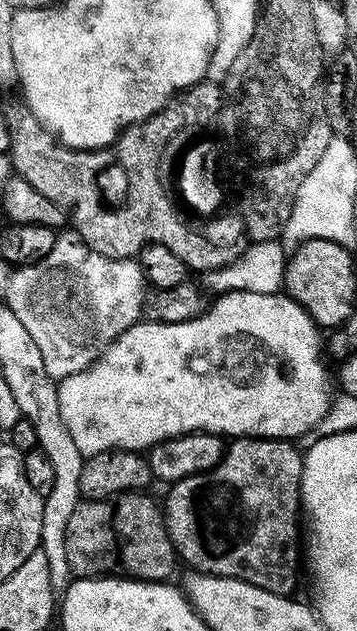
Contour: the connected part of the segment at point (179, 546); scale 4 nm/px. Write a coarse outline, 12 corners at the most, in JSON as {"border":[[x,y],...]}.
{"border":[[236,437],[162,498],[178,560],[294,594],[303,453]]}

